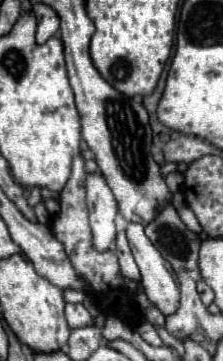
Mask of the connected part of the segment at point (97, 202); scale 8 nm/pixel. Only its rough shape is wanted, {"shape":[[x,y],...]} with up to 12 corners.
{"shape":[[87,175],[87,207],[97,251],[115,241],[117,201],[101,177]]}

